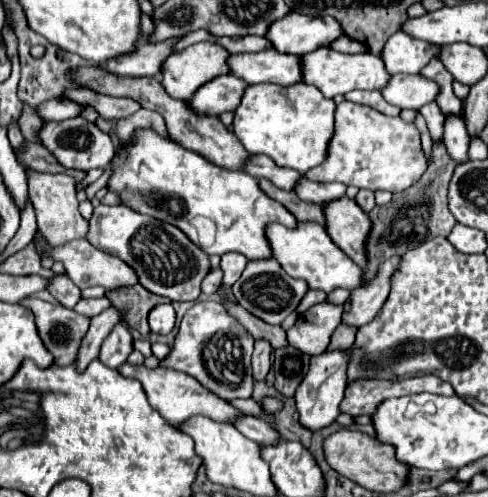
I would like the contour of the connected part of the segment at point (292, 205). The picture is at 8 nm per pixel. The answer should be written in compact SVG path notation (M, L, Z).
M259 180L259 186L269 198L281 202L299 222L317 222L317 224L325 226L325 212L321 206L307 204L307 202L299 200L299 196L295 196L293 192L283 192L281 188L275 188L269 180Z

